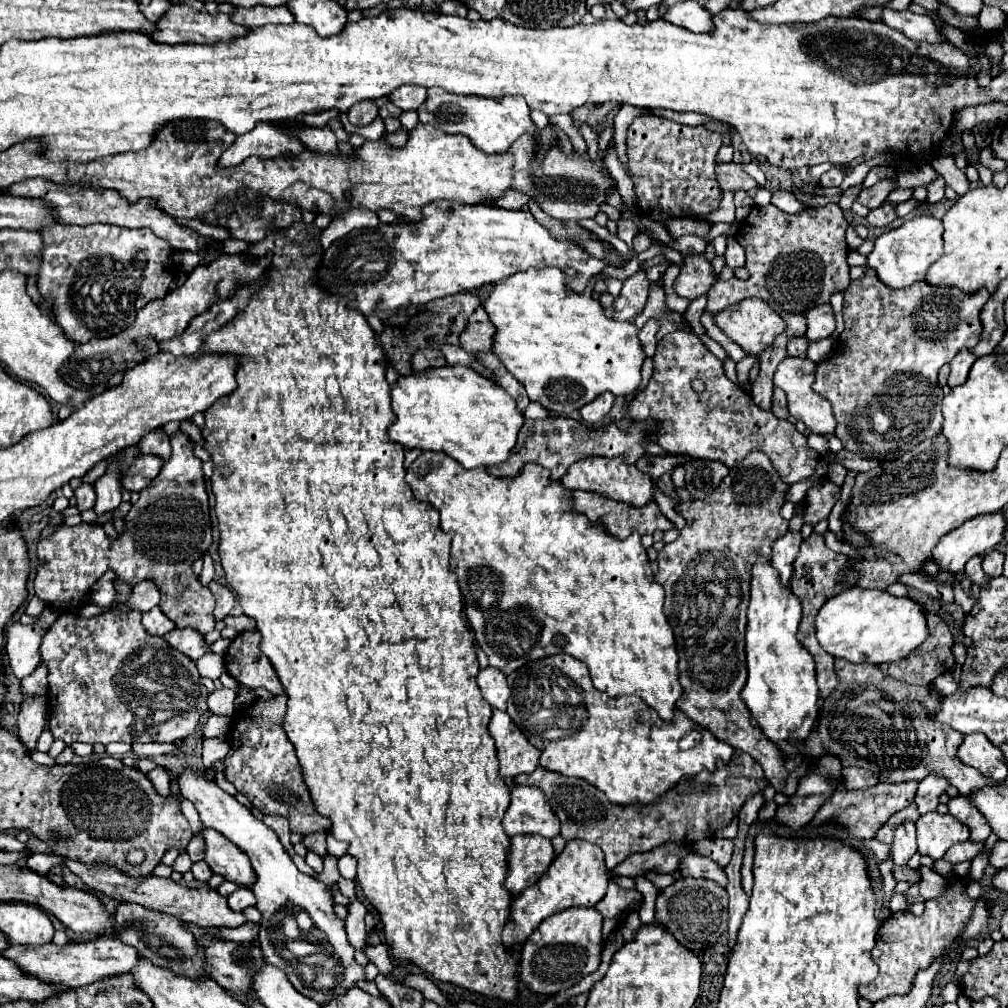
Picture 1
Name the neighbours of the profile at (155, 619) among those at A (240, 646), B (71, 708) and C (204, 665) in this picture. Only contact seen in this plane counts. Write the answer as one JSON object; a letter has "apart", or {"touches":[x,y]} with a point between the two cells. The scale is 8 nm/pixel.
{"A":"apart","B":{"touches":[147,629]},"C":"apart"}

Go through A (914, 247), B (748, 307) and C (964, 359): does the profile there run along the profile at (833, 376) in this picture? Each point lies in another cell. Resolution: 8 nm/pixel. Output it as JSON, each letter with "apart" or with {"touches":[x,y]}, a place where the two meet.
{"A":{"touches":[889,285]},"B":"apart","C":{"touches":[958,352]}}

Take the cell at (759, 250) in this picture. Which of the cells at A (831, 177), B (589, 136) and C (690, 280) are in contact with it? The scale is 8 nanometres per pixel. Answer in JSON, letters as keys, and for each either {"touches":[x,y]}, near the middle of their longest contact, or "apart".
{"A":"apart","B":"apart","C":{"touches":[711,285]}}

